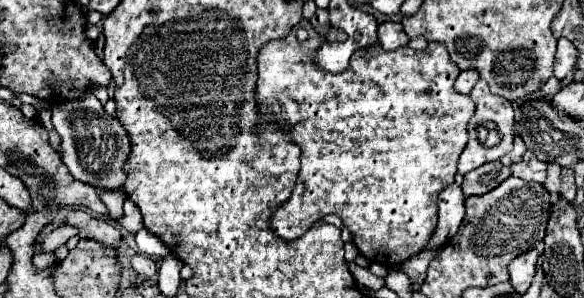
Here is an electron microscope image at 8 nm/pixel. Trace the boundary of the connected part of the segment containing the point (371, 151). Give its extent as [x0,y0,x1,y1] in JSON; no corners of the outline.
[258,19,474,269]

